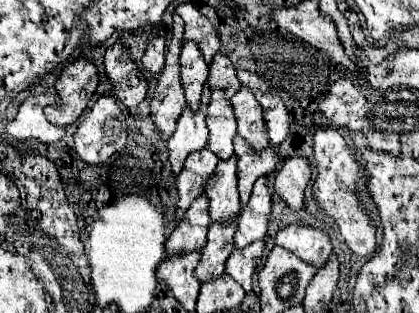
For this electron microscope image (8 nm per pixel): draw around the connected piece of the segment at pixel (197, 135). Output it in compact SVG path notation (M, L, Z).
M205 86L197 114L193 114L191 110L183 110L183 114L177 122L177 130L169 138L167 150L169 150L169 162L171 162L173 176L177 176L181 172L185 158L191 152L201 150L205 146L205 138L209 138L209 130L205 126L205 110L209 104L209 94L211 94L211 90Z

